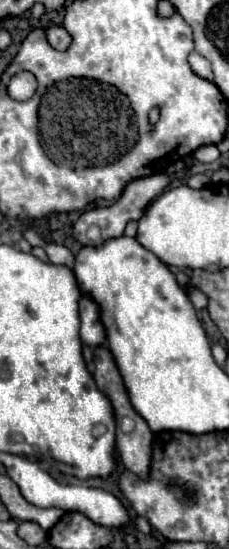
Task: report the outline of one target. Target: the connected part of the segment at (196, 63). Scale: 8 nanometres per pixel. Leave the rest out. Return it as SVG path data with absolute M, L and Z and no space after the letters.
M191 52L191 54L189 54L189 66L191 66L191 70L193 70L197 76L201 76L201 78L205 78L205 80L213 80L213 72L211 72L209 60L205 60L205 58L199 56L197 52Z

